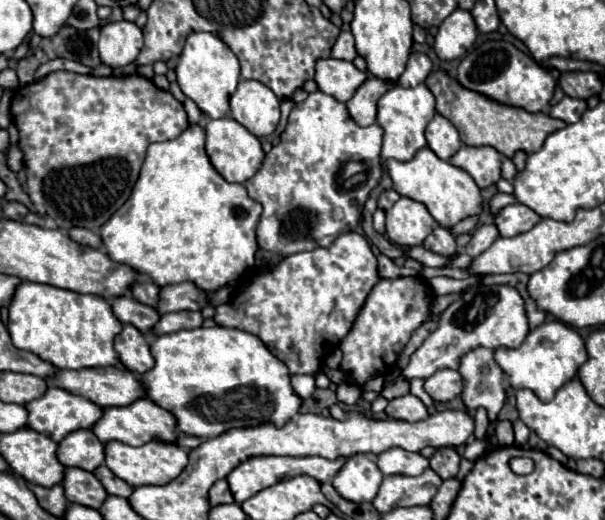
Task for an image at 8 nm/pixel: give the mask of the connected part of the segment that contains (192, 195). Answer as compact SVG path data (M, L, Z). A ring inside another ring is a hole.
M200 125L188 127L180 137L148 147L140 177L128 201L100 227L102 245L116 263L132 267L136 273L148 275L158 287L172 283L194 283L200 291L212 293L224 285L232 285L254 271L256 223L262 207L252 201L240 183L228 183L210 163L204 151L206 133Z

